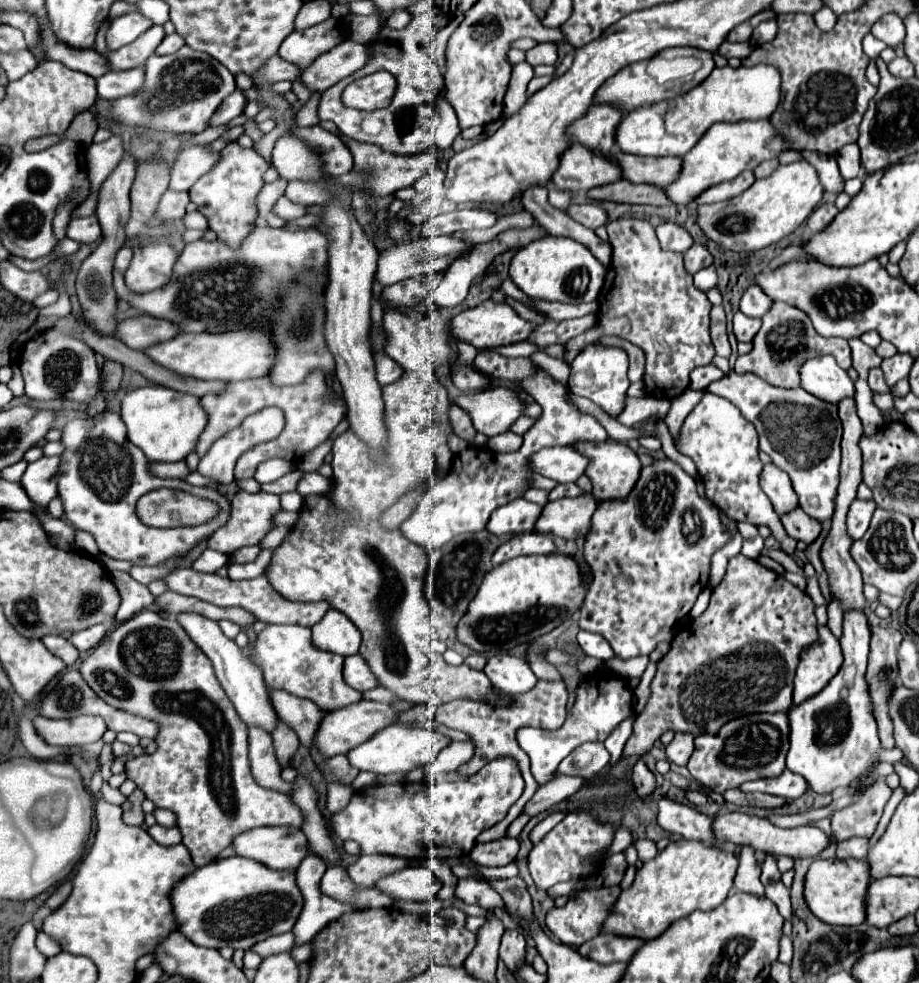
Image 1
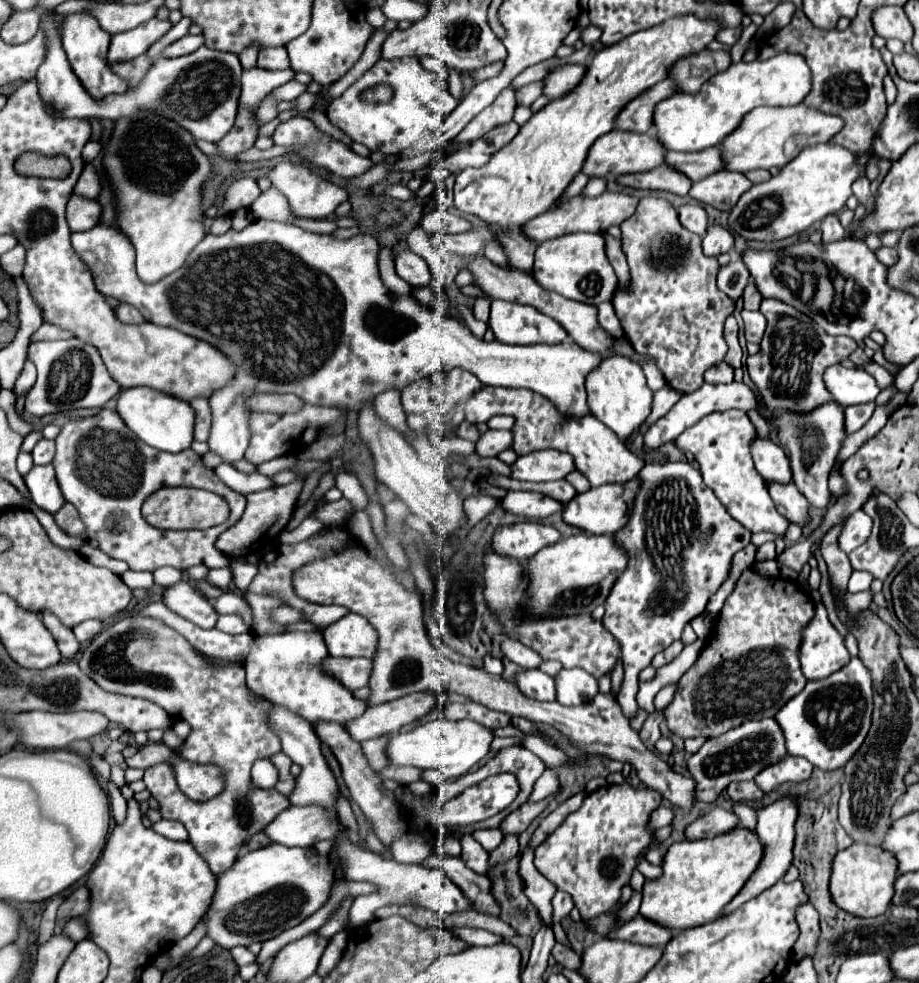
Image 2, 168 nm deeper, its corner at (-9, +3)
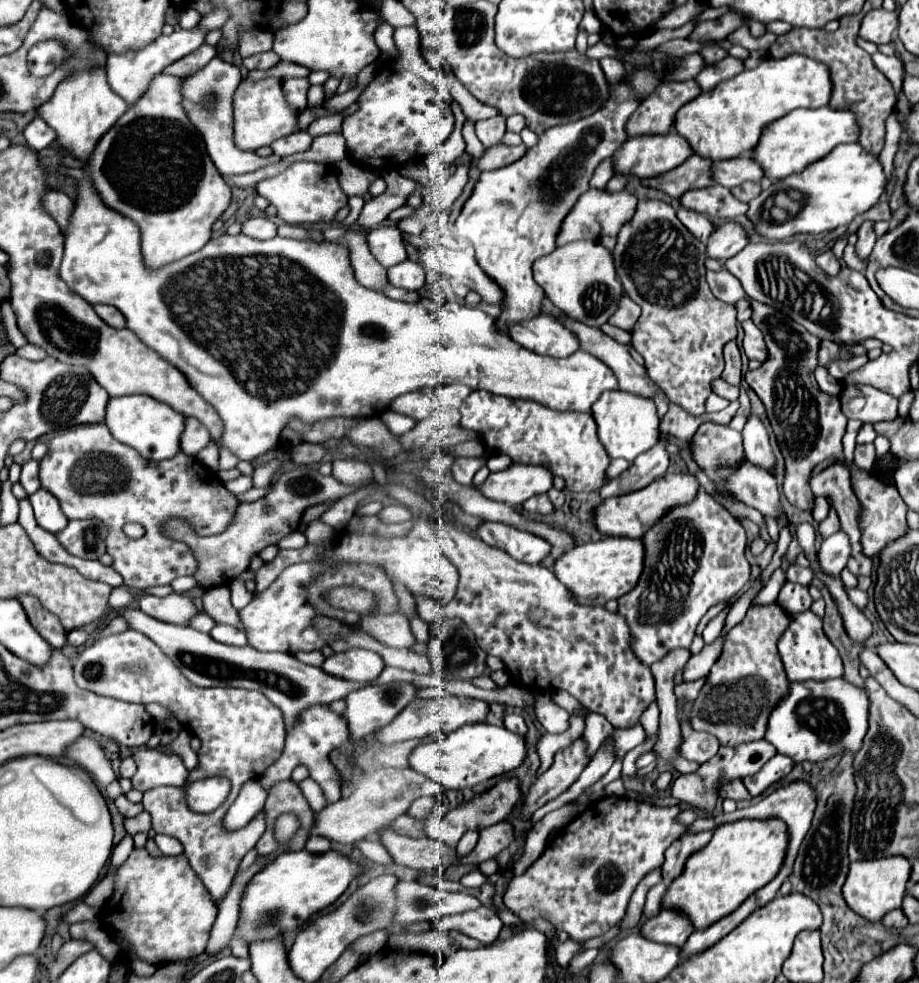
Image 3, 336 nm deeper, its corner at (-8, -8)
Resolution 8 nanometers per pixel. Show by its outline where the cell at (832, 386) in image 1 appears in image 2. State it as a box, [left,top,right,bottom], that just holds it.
[824,364,880,406]

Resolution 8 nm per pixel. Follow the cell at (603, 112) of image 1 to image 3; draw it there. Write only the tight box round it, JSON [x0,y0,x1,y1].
[627,79,701,137]

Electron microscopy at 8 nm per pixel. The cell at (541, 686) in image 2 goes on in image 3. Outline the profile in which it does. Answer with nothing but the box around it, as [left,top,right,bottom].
[535,693,569,733]

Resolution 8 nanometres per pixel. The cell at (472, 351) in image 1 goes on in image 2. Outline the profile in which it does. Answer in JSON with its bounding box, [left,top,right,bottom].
[472,298,490,322]

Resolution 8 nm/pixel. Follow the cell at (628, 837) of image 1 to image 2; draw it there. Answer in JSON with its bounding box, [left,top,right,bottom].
[648,806,674,830]

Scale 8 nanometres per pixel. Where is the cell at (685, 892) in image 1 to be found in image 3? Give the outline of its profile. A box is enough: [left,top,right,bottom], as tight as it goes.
[663,819,789,929]

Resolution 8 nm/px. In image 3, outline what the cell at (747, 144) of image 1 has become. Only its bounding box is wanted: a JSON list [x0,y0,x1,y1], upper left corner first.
[753,107,861,181]

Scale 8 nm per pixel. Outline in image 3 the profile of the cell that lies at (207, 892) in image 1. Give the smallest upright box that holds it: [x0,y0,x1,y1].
[237,851,363,943]

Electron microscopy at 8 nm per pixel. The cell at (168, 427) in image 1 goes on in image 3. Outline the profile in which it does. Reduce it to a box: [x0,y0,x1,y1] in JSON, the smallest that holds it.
[105,395,185,461]

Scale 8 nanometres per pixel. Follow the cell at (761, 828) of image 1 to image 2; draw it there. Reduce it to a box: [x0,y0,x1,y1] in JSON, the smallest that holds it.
[686,808,740,840]

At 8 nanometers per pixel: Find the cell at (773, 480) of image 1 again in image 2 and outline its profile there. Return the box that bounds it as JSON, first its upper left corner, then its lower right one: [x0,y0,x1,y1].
[752,438,792,484]

